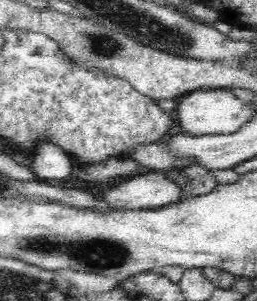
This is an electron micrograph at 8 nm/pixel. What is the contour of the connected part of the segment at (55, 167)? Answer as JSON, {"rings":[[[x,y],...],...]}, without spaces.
{"rings":[[[53,142],[38,144],[33,172],[43,179],[63,179],[69,175],[68,155]]]}

